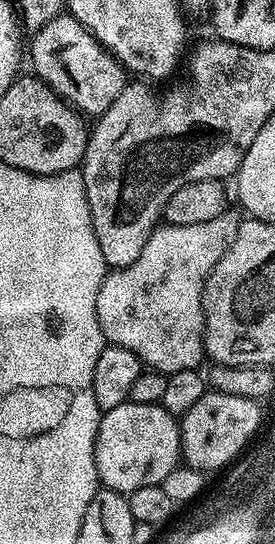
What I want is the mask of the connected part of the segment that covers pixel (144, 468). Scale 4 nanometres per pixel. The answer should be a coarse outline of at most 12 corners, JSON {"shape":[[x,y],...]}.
{"shape":[[160,404],[101,415],[107,491],[163,485],[181,464],[180,420]]}

